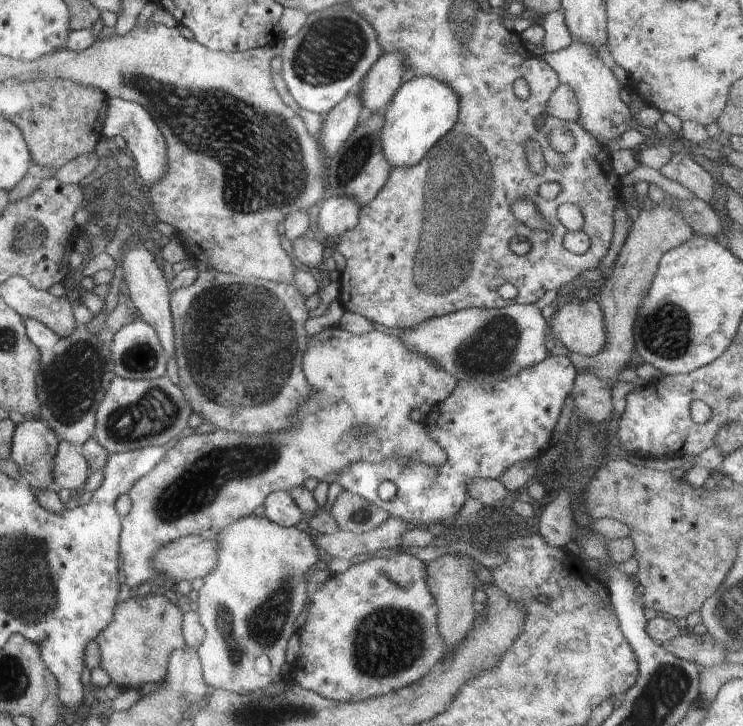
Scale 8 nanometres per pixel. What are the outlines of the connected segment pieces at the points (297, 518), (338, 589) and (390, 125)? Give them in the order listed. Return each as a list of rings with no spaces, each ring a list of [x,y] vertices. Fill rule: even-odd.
[[[271,492],[263,502],[265,518],[285,527],[295,527],[303,519],[303,512],[296,506],[289,492]]]
[[[383,553],[358,564],[350,565],[345,573],[332,574],[325,582],[311,586],[310,602],[308,602],[308,614],[300,632],[300,658],[291,664],[292,678],[302,688],[316,692],[320,696],[340,701],[358,702],[370,697],[379,697],[386,693],[401,689],[419,681],[422,677],[430,674],[430,671],[439,664],[447,654],[447,646],[443,636],[439,633],[439,622],[437,619],[437,602],[427,585],[427,566],[418,557],[407,553]]]
[[[432,75],[414,77],[401,84],[386,109],[379,134],[382,156],[391,169],[416,166],[429,150],[455,125],[459,98],[448,85]]]

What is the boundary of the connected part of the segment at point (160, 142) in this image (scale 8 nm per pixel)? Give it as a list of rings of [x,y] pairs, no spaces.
[[[121,98],[110,99],[109,118],[105,122],[105,135],[107,137],[120,135],[124,138],[125,151],[134,160],[136,173],[140,176],[140,182],[144,184],[144,188],[150,188],[163,177],[167,169],[166,143],[158,125],[140,103],[125,101]]]

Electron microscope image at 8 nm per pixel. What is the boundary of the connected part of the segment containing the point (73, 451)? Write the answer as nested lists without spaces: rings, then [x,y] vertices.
[[[60,441],[53,466],[54,490],[82,488],[82,484],[89,478],[89,473],[88,460],[81,453],[80,448],[66,441]]]

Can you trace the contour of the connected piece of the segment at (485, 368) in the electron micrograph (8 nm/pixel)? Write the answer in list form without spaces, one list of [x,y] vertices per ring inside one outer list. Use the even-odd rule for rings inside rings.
[[[516,303],[497,309],[469,307],[458,309],[440,318],[429,318],[409,329],[404,329],[401,341],[412,353],[418,353],[436,362],[441,369],[453,375],[457,382],[474,378],[484,379],[495,385],[500,379],[515,377],[521,371],[540,364],[548,356],[544,345],[548,335],[549,324],[542,317],[541,310],[534,303]]]

